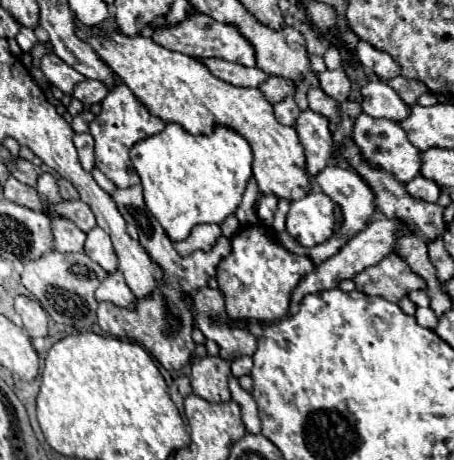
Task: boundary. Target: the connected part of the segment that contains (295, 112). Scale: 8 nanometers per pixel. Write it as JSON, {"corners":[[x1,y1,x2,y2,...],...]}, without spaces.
{"corners":[[287,96,285,100,277,102,273,108,275,108,275,118,277,118,281,124,287,124,287,126,293,126,295,120,297,120,297,116,301,114,301,110,297,108,293,96]]}

